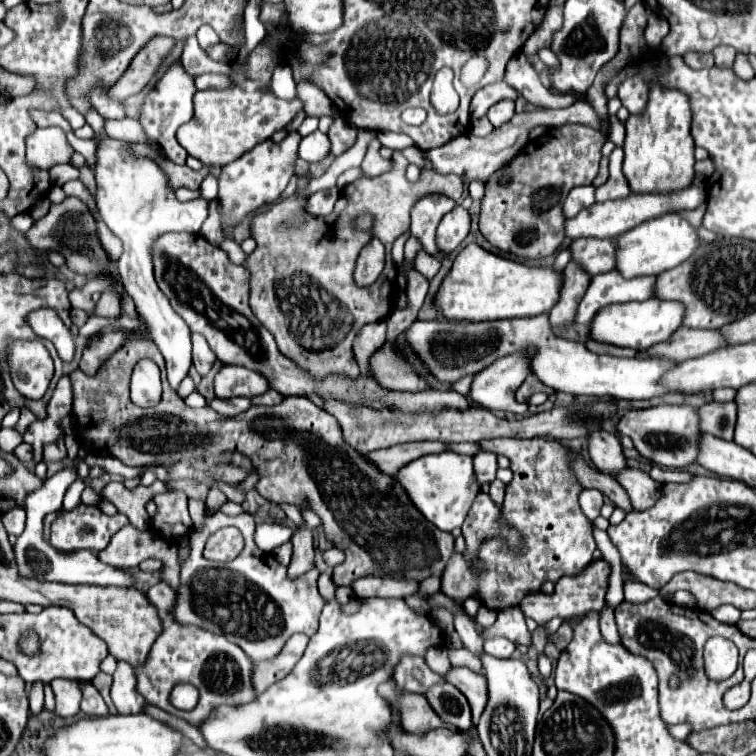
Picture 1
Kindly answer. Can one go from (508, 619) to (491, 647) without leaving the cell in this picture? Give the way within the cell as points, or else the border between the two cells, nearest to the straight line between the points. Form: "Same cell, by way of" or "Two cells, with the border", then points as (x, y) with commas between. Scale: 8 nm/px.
Two cells, with the border (485, 640), (492, 640), (501, 637), (504, 639), (507, 638), (507, 640), (514, 642), (516, 645)

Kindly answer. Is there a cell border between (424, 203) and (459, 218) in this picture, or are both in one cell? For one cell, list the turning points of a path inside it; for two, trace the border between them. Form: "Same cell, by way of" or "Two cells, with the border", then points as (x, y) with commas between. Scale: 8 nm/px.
Two cells, with the border (440, 257), (439, 249), (435, 242), (436, 229), (443, 216), (454, 210), (457, 204)

